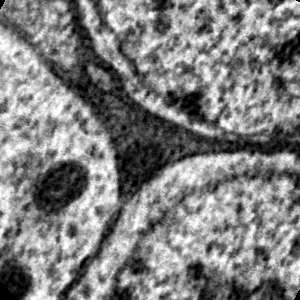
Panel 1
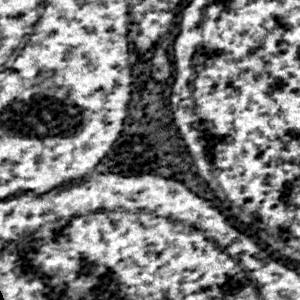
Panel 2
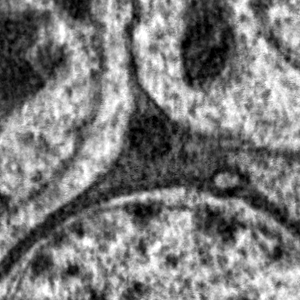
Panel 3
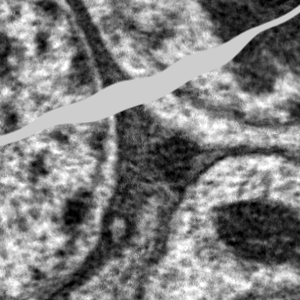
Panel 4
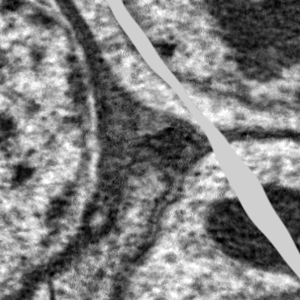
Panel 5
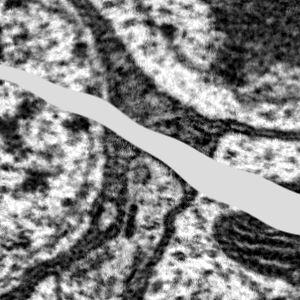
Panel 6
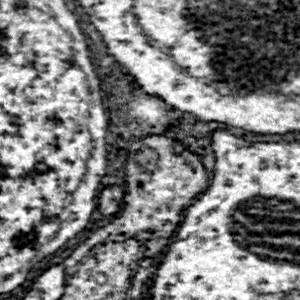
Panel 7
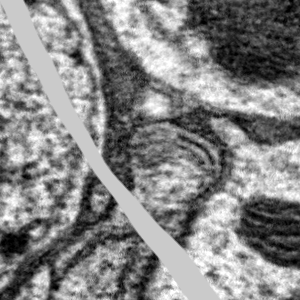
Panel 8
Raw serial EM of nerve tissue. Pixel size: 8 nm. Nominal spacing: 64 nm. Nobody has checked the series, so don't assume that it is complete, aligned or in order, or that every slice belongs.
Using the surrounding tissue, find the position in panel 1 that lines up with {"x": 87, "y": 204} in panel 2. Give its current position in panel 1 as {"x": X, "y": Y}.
{"x": 138, "y": 232}

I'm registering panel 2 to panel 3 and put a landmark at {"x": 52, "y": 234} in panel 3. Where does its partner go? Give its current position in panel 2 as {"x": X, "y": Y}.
{"x": 254, "y": 226}

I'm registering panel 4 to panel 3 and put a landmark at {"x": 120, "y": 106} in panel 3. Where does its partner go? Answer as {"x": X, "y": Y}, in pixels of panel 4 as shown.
{"x": 203, "y": 135}

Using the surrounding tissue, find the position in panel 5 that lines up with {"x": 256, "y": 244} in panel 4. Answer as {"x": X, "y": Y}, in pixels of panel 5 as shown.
{"x": 245, "y": 244}

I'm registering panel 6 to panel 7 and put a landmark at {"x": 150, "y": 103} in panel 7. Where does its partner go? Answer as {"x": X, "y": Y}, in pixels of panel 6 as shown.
{"x": 156, "y": 91}

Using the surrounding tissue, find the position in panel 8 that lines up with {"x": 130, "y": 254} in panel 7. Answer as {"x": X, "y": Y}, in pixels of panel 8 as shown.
{"x": 119, "y": 257}

